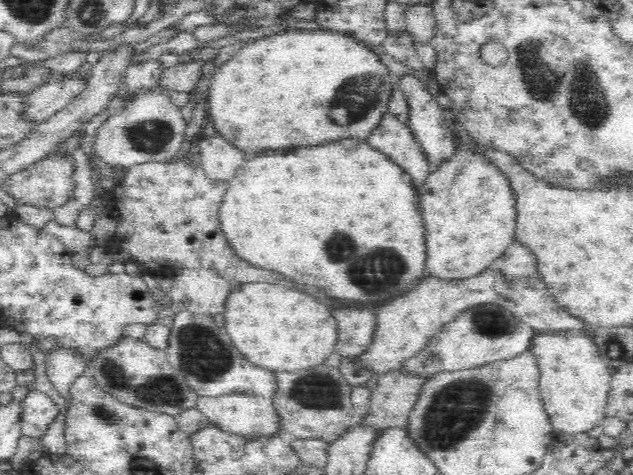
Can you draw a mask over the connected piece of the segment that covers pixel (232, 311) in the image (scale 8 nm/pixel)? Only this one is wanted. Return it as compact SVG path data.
M268 283L240 284L240 291L236 285L226 299L226 329L232 337L232 343L238 347L238 351L250 359L250 363L272 369L272 371L300 371L306 367L314 367L324 363L326 357L335 351L337 342L337 321L332 317L330 307L314 299L312 295L306 295L294 287L286 285L268 285Z

